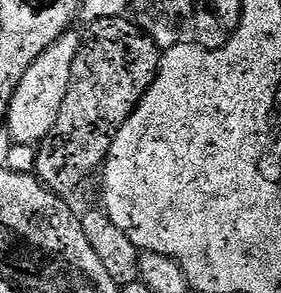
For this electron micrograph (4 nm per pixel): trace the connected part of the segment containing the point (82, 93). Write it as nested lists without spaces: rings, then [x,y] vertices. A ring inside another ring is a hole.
[[[122,16],[90,22],[87,26],[89,31],[86,34],[84,32],[80,39],[77,55],[71,64],[70,83],[63,97],[58,119],[37,146],[35,173],[41,179],[41,183],[55,194],[69,196],[72,190],[80,188],[81,181],[93,169],[96,171],[104,163],[119,128],[123,128],[123,124],[129,119],[131,112],[139,104],[139,100],[145,95],[161,68],[162,51],[140,25],[137,24],[137,27],[127,19],[128,17]]]

